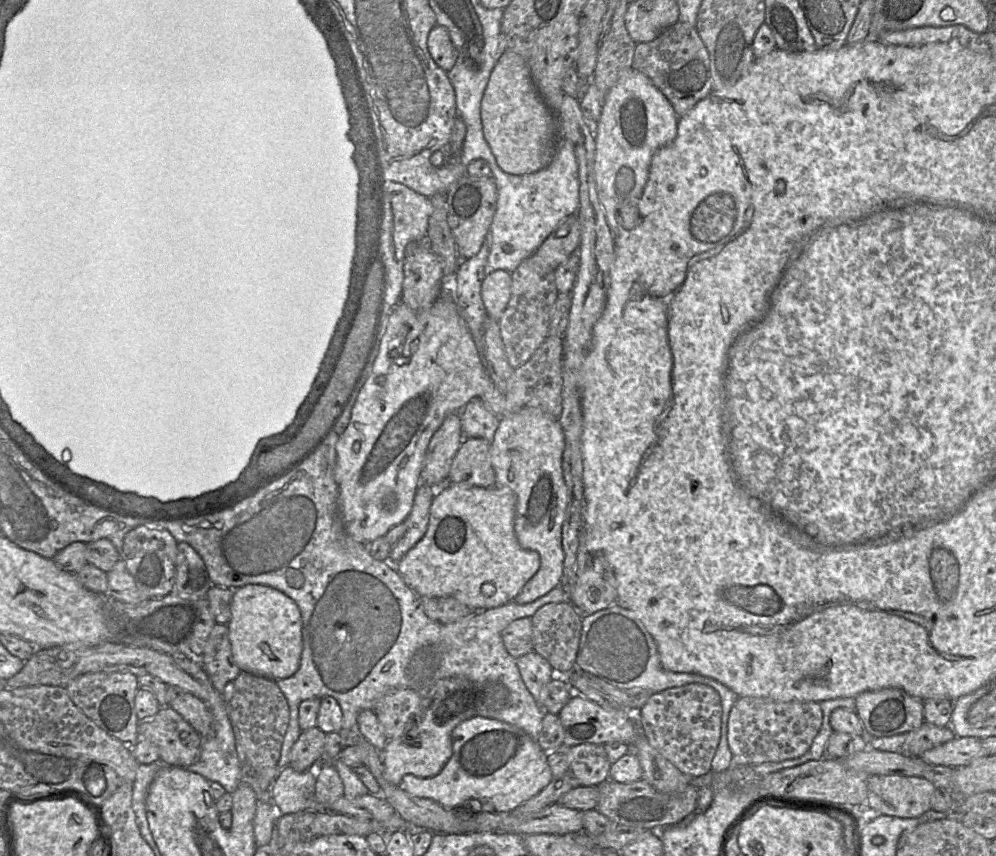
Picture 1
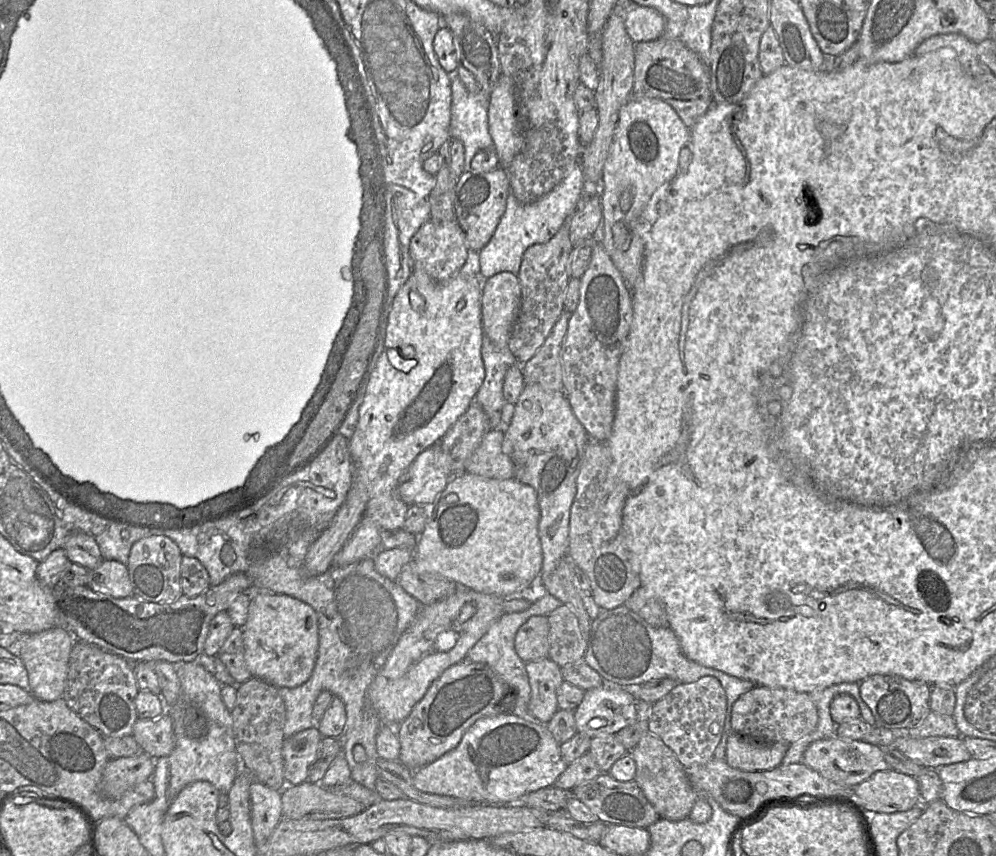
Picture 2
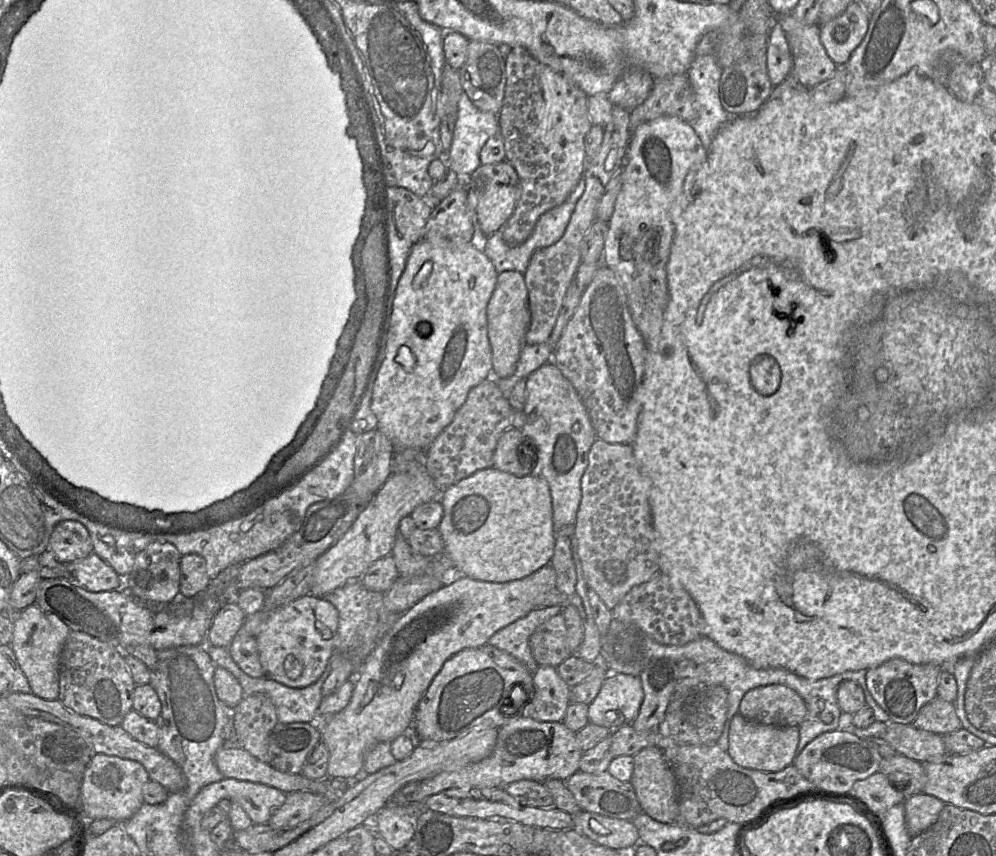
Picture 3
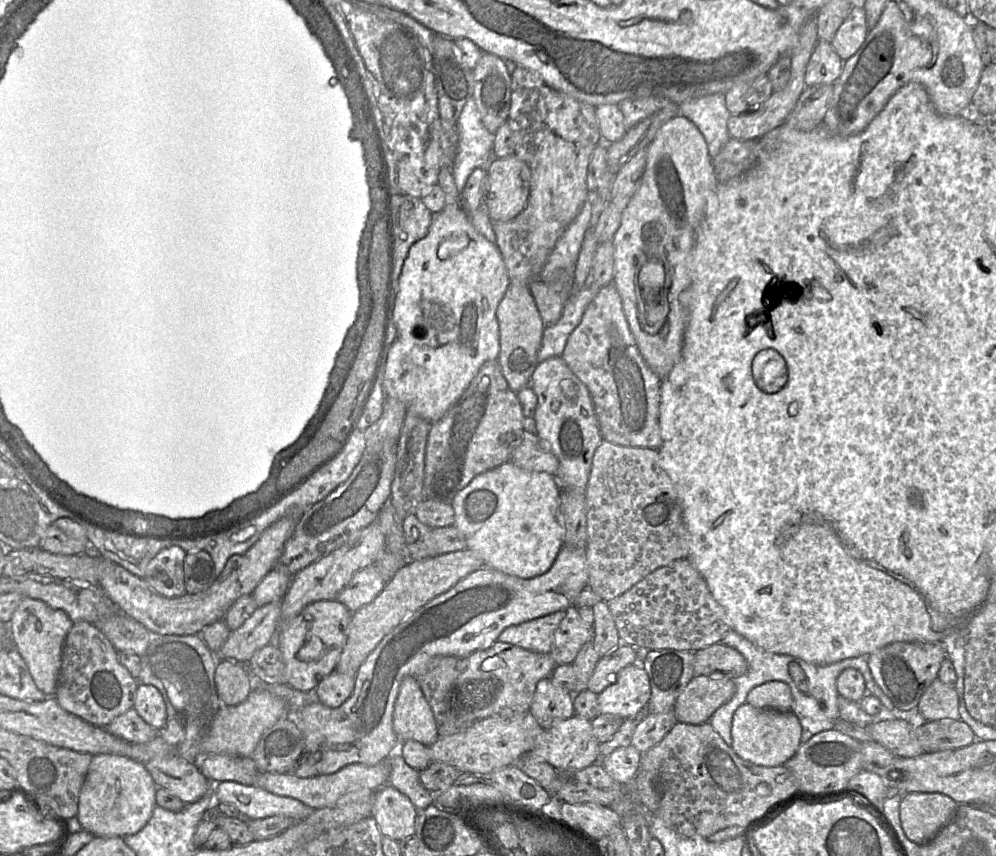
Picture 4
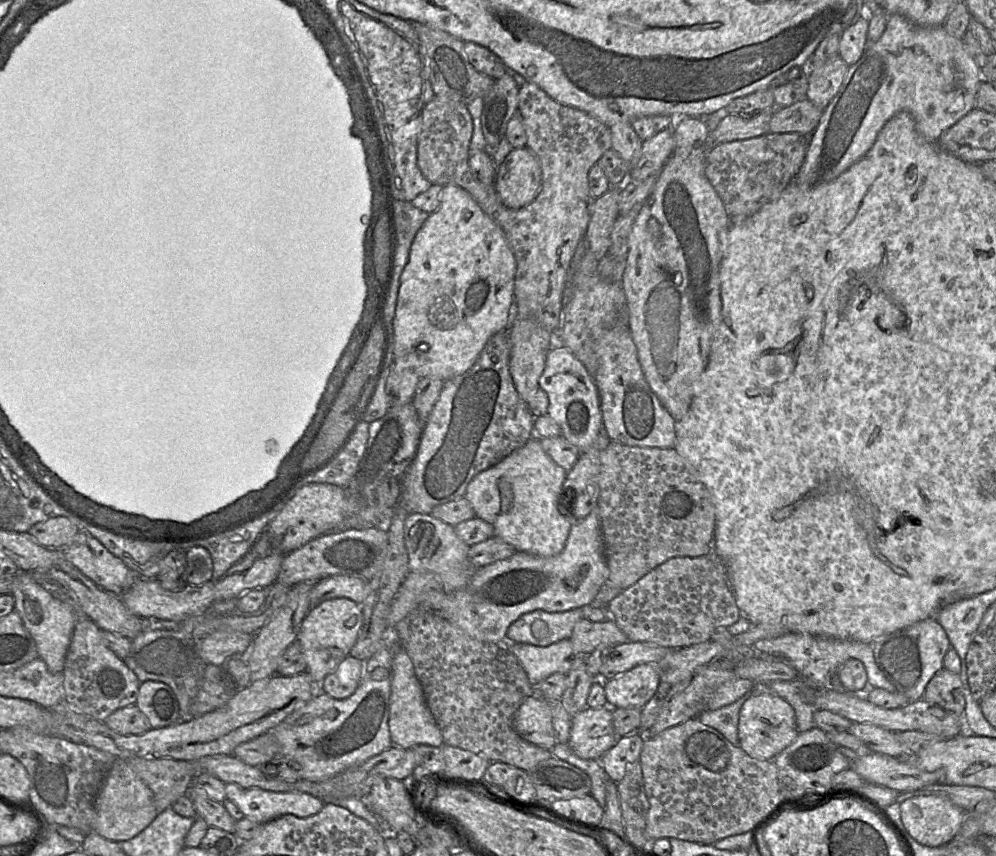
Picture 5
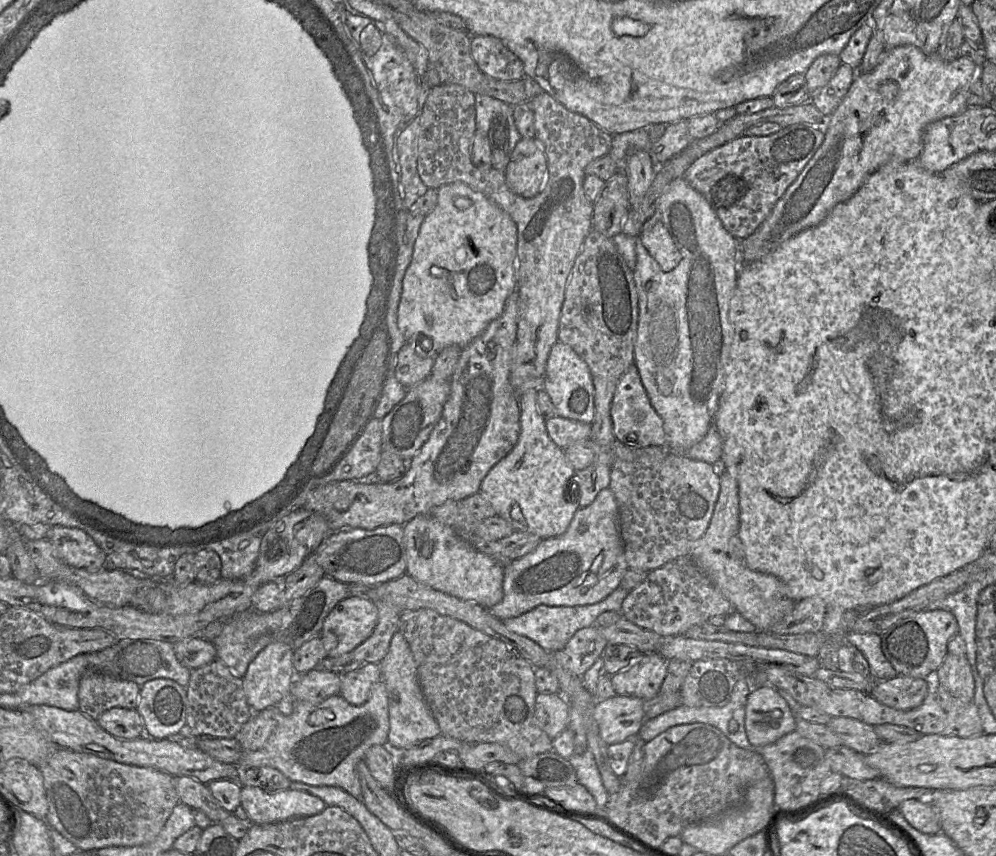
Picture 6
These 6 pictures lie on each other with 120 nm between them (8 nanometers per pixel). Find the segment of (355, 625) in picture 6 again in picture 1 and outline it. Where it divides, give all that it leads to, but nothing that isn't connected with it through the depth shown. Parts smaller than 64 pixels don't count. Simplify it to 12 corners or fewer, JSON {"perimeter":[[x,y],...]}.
{"perimeter":[[263,584],[230,589],[235,664],[274,681],[303,650],[296,602]]}

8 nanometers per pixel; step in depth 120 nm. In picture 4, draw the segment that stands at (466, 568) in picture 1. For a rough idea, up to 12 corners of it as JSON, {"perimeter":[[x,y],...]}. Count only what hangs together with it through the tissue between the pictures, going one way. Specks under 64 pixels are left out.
{"perimeter":[[509,460],[451,501],[486,567],[547,572],[562,488]]}

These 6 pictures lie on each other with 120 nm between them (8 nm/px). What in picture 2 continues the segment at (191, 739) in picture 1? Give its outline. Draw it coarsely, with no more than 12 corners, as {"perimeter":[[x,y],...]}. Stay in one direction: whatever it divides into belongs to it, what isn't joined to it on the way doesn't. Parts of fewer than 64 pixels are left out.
{"perimeter":[[168,713],[138,718],[132,736],[154,759],[175,747]]}

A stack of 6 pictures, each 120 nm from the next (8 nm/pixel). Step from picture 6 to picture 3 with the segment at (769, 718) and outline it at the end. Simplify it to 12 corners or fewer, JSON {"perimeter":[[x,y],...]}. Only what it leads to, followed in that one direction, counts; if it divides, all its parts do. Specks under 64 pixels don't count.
{"perimeter":[[738,712],[727,753],[739,766],[793,764],[799,727],[763,725]]}

